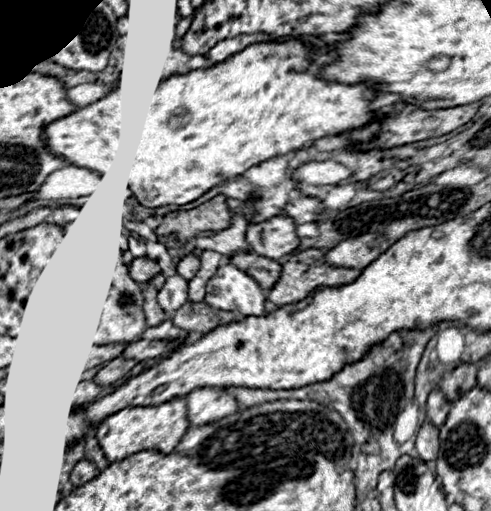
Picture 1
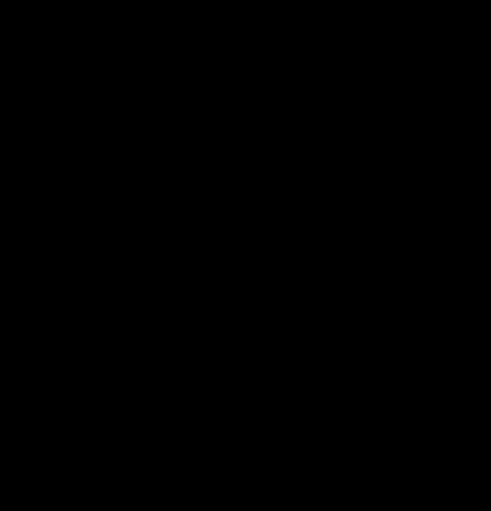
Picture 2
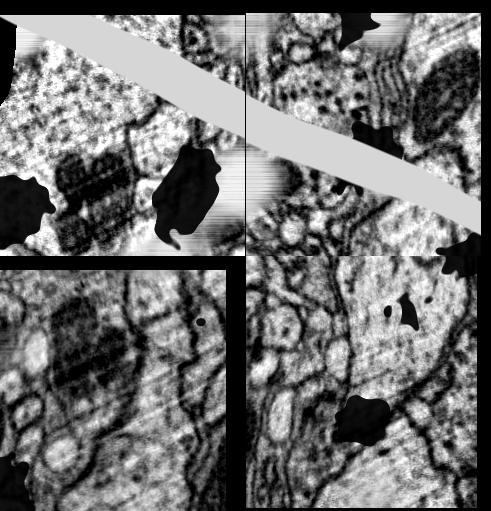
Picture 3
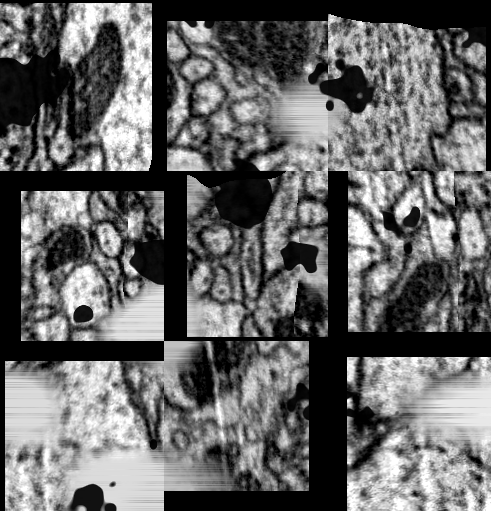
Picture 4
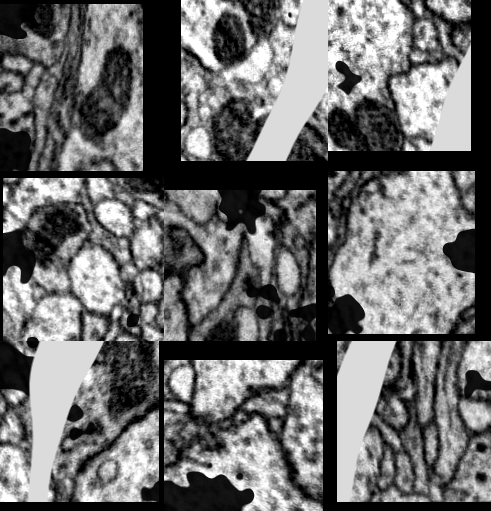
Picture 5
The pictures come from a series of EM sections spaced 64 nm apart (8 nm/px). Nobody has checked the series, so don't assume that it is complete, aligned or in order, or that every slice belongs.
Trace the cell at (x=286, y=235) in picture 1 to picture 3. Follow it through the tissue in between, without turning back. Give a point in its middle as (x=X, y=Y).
(x=281, y=326)

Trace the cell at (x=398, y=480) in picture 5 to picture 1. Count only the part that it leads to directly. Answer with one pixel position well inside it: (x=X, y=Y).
(x=111, y=371)

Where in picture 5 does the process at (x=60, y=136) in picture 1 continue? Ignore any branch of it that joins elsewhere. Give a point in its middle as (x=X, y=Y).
(x=412, y=269)

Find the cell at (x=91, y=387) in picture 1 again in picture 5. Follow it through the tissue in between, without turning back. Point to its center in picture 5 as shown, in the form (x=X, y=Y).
(x=396, y=413)

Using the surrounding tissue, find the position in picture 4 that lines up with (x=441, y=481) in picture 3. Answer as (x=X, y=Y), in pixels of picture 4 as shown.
(x=472, y=480)

